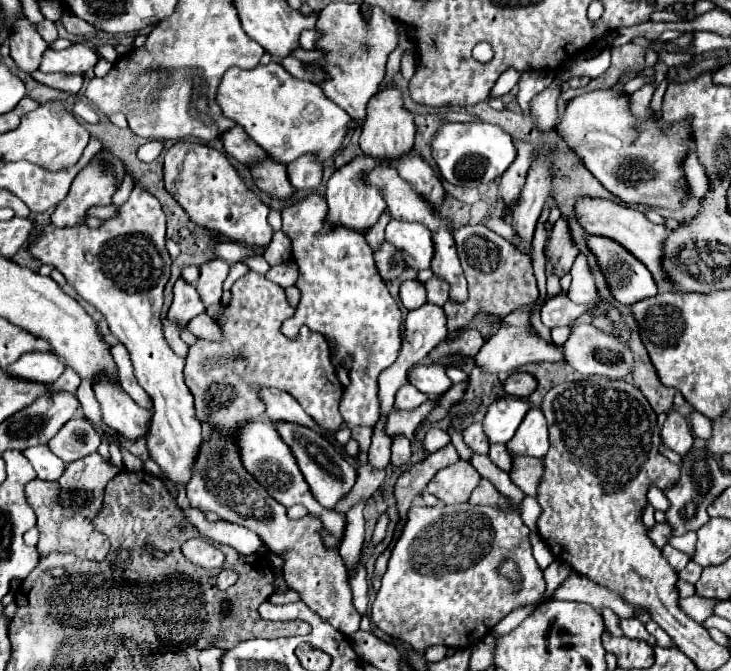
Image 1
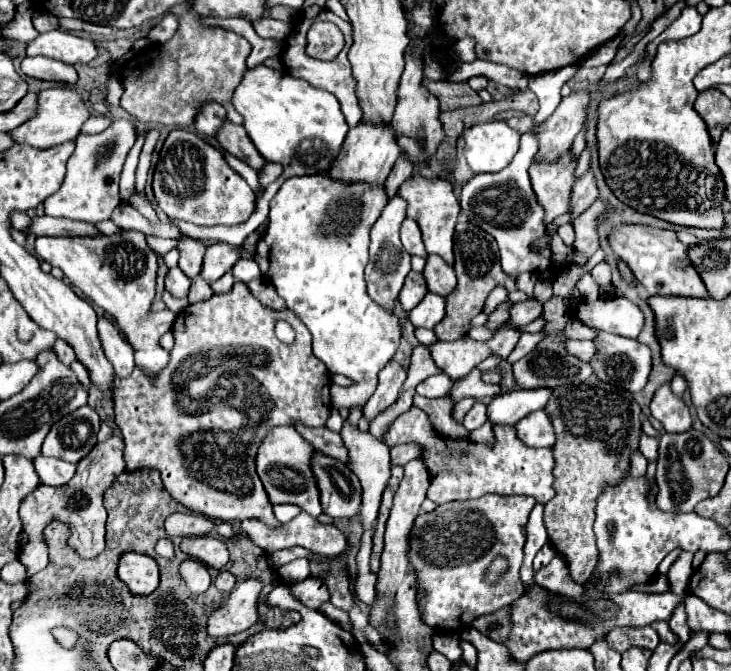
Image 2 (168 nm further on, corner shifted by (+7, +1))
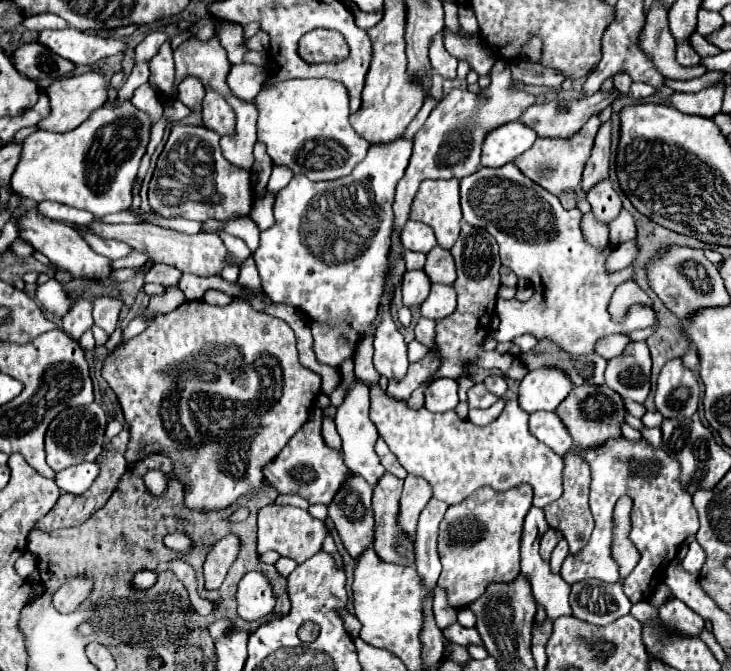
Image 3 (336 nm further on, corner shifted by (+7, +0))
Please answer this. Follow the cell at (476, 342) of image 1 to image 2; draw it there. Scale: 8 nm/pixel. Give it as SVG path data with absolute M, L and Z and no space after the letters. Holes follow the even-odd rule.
M509 300L499 305L496 311L489 315L484 327L489 330L497 330L508 319L511 305L512 302Z

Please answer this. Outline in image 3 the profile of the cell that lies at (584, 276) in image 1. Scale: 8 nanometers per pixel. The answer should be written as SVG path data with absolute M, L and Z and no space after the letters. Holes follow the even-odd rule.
M604 178L598 184L594 184L592 190L588 190L586 200L592 204L592 212L596 214L596 218L602 222L608 222L608 224L618 216L618 212L622 208L620 196L614 190L610 178Z

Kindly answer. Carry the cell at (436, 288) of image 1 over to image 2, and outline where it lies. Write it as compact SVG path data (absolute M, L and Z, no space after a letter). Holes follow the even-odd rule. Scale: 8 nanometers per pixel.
M428 255L426 267L424 267L424 279L428 285L428 291L436 295L450 295L456 287L456 273L450 265L446 265L440 257Z

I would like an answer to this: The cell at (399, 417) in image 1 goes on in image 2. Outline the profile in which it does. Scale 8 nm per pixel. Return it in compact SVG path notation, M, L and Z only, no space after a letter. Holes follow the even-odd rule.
M474 369L470 375L460 377L458 381L454 381L454 387L450 391L450 399L452 401L460 401L464 397L476 397L476 399L490 399L494 395L500 393L500 385L488 385L480 379L480 371Z

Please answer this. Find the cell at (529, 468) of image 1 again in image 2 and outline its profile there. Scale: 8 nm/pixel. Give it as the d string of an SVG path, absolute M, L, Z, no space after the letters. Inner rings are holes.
M412 407L410 411L402 413L394 425L390 425L390 431L386 433L386 445L394 447L400 443L422 443L424 453L422 461L430 471L430 489L428 499L436 505L448 503L448 501L464 501L464 499L478 499L486 493L500 493L500 495L530 495L538 503L548 503L554 497L552 489L552 467L554 457L550 449L532 449L518 441L514 427L500 427L494 429L496 443L492 447L472 443L468 439L448 439L438 435L426 413L418 407Z

